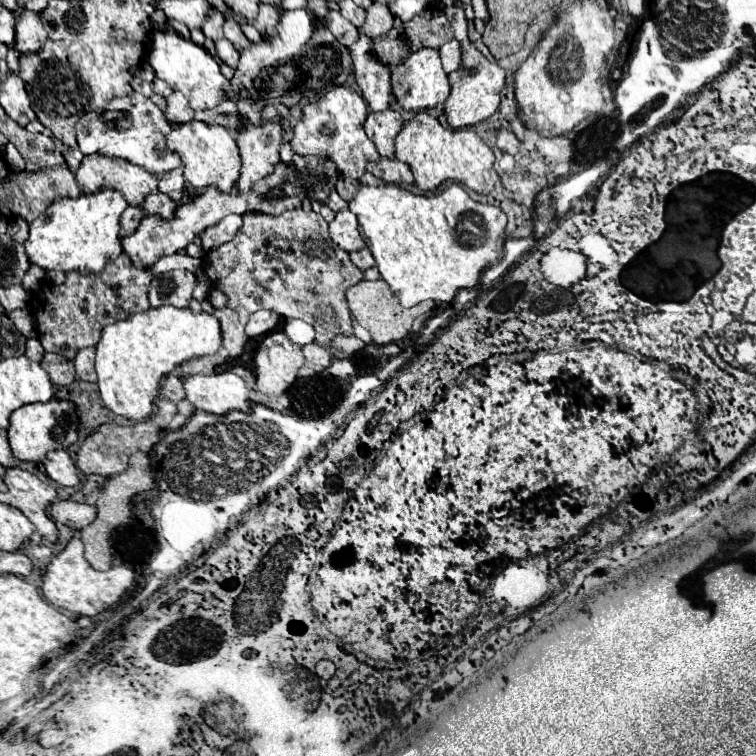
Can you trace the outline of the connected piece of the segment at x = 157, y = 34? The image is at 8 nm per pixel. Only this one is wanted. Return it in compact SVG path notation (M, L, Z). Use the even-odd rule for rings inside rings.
M154 30L148 62L154 68L156 78L164 80L172 90L180 90L190 100L190 106L194 110L214 108L228 98L230 82L220 72L220 64L216 62L216 58L204 46L182 38L174 30Z

